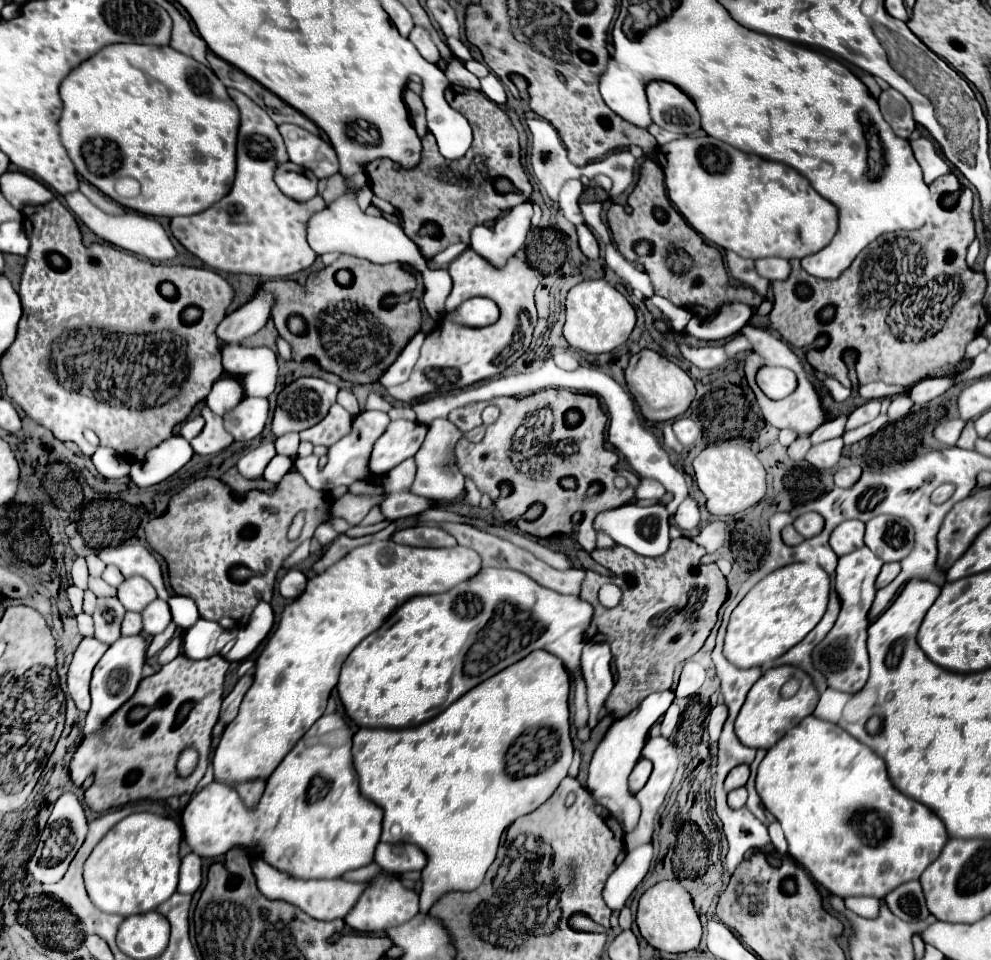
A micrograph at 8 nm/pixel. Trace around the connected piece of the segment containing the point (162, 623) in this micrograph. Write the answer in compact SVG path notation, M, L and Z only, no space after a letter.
M155 599L153 603L149 603L141 611L141 617L143 617L143 631L147 635L157 635L171 623L169 605L163 599Z

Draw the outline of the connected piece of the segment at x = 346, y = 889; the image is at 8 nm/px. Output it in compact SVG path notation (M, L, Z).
M253 859L251 867L253 867L253 875L257 879L257 887L267 899L283 899L291 905L297 905L307 915L311 915L315 919L325 919L325 921L333 921L333 919L339 919L339 917L343 919L355 907L355 903L359 901L363 891L369 887L367 881L351 883L351 881L345 881L343 877L335 877L335 879L295 879L289 873L271 867L263 859Z

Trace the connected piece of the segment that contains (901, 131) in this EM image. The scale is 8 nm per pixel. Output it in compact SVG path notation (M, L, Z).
M885 89L879 95L879 107L883 113L883 119L891 125L895 135L909 139L909 135L915 131L917 123L911 115L909 101L895 89Z

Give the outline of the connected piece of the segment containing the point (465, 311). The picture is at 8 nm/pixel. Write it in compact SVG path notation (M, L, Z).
M475 297L461 303L457 309L447 313L443 319L451 319L463 327L487 327L499 319L499 309L491 299Z

